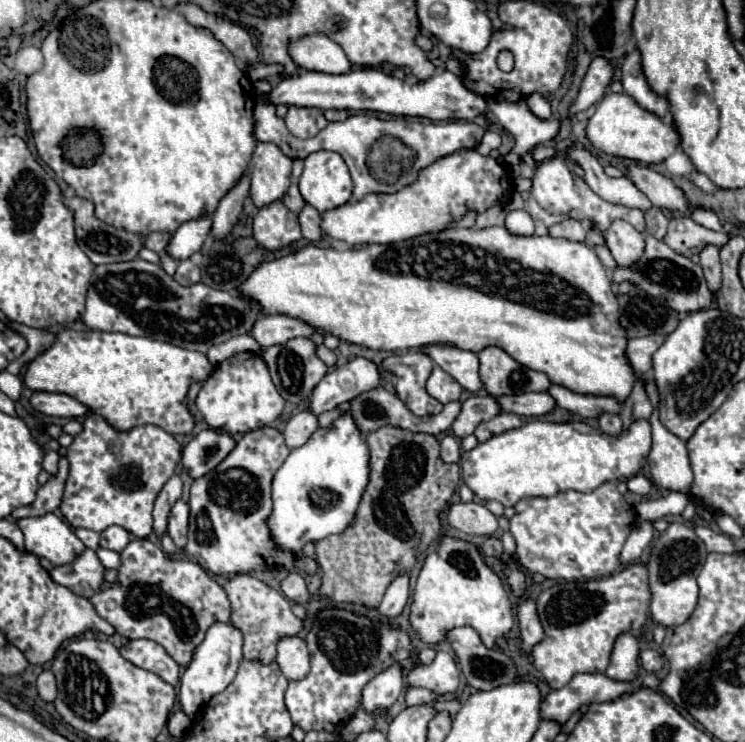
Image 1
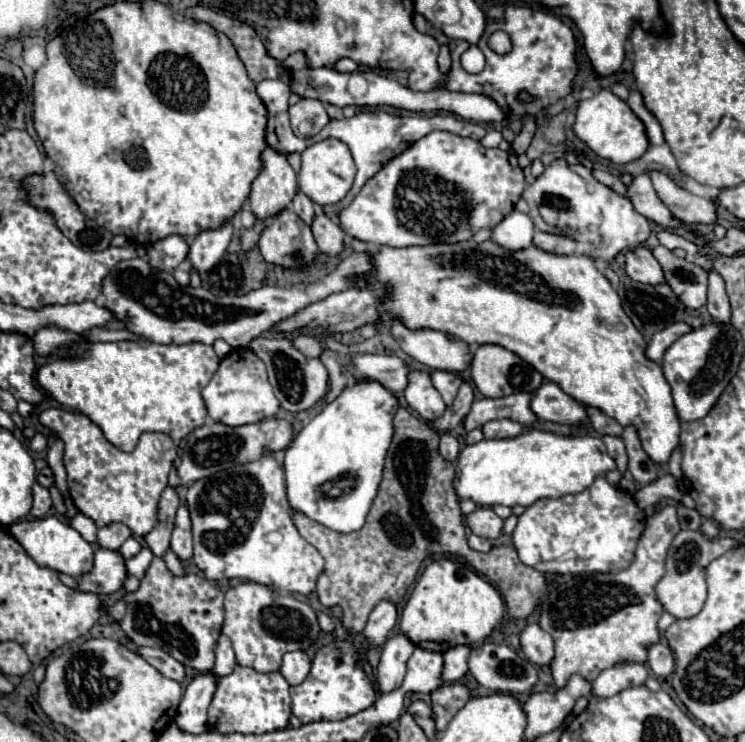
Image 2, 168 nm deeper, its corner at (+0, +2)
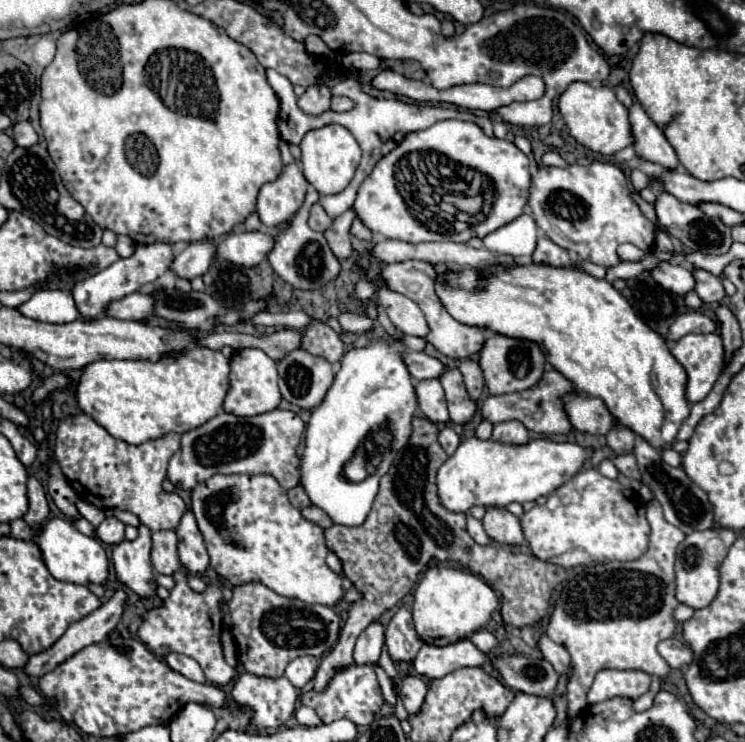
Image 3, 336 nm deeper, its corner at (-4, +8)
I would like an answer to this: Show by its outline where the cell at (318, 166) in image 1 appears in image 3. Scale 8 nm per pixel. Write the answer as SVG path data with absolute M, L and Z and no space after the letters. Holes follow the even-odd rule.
M329 124L323 128L309 130L303 136L301 146L301 162L303 162L303 174L317 188L319 194L337 194L341 192L353 178L359 160L361 160L361 148L353 134L339 124Z

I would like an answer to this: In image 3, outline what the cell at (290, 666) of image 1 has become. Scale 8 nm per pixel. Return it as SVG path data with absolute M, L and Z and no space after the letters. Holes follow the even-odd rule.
M299 656L295 660L289 662L289 666L285 668L285 678L295 686L295 688L303 688L307 682L313 680L317 670L317 658L315 656Z

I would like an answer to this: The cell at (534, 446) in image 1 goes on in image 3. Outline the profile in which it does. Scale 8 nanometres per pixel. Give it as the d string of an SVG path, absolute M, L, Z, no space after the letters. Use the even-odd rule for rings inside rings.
M469 438L459 444L453 456L449 456L437 470L439 502L451 510L467 514L471 506L507 506L511 502L529 502L541 496L549 496L553 490L569 482L581 472L583 462L593 450L581 448L571 442L551 442L547 438L533 440L523 446L509 446L493 440Z

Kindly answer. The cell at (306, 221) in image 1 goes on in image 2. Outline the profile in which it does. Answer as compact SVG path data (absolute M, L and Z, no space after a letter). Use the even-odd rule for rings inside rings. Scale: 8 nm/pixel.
M317 208L317 214L311 222L311 230L315 236L315 242L319 246L321 252L337 256L343 250L343 230L339 228L339 224L335 220L331 220L323 210Z

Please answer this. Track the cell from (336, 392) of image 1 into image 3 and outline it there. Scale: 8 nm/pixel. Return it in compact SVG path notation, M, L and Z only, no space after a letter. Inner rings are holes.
M407 352L405 364L407 364L407 368L409 368L409 372L415 380L439 378L447 370L447 366L441 360L437 360L433 356L427 356L423 352Z

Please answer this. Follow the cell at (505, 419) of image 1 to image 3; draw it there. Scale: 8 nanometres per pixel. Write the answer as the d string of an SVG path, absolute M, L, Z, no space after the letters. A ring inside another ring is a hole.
M515 420L501 422L501 424L495 424L493 440L501 444L523 444L523 442L529 442L529 432L521 422L515 422Z

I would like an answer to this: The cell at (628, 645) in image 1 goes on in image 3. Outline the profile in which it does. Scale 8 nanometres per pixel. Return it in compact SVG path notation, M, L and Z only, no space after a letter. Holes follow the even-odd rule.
M601 670L587 694L587 704L605 702L611 698L637 700L649 690L651 676L641 670Z

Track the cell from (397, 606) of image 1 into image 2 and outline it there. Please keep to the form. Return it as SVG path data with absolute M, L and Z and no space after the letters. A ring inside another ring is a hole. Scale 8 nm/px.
M383 600L375 606L375 610L369 616L369 622L365 626L365 636L375 644L383 646L389 632L393 630L397 622L397 606L391 600Z

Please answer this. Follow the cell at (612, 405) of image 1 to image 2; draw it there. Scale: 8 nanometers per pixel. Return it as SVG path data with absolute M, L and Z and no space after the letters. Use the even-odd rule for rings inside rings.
M585 406L585 410L587 410L587 416L589 416L591 426L593 426L599 434L615 434L615 436L621 436L623 426L621 426L615 418L609 418L609 416L603 414L599 408L593 408L593 406Z

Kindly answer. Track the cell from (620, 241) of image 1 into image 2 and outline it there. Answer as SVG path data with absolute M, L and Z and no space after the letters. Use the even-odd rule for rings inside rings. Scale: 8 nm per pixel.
M635 246L625 252L625 272L629 278L643 284L659 284L663 280L663 272L655 256L645 246Z

